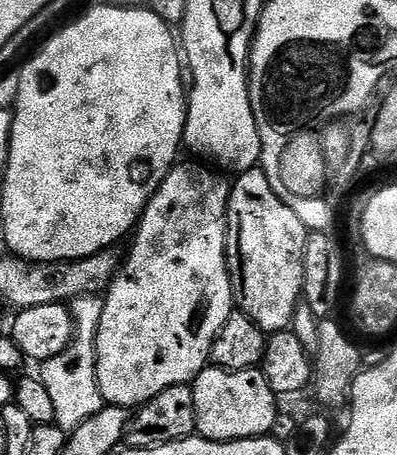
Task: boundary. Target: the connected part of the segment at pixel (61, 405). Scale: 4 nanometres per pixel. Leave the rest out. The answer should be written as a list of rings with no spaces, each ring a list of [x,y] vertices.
[[[84,295],[82,299],[72,300],[71,310],[75,320],[73,344],[59,357],[40,364],[39,378],[47,385],[47,394],[55,405],[55,423],[66,433],[79,429],[103,406],[99,377],[97,376],[97,330],[103,317],[104,302],[96,295]]]

